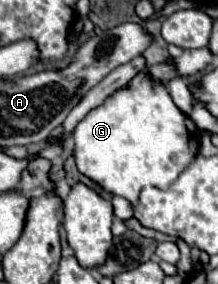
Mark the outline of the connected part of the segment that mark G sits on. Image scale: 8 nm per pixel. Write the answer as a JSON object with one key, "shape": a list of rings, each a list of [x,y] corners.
{"shape":[[[139,72],[127,86],[111,94],[99,108],[91,110],[73,130],[75,140],[75,162],[81,174],[97,182],[105,192],[127,198],[133,206],[139,202],[139,192],[143,186],[171,188],[179,174],[191,164],[199,152],[199,128],[185,116],[167,94],[165,86],[151,80],[145,72]]]}

